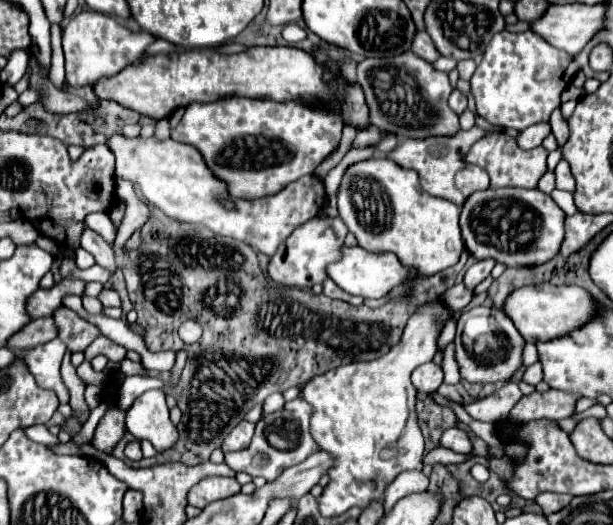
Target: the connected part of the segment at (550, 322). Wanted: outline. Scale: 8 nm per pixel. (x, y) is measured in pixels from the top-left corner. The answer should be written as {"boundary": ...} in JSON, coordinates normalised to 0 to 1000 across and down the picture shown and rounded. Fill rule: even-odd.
{"boundary":[[[876,541],[876,545],[853,545],[837,552],[824,575],[821,594],[834,613],[843,621],[847,636],[856,651],[886,651],[896,644],[912,644],[941,621],[961,613],[971,598],[971,568],[948,552],[945,545],[902,545],[902,541]]]}

